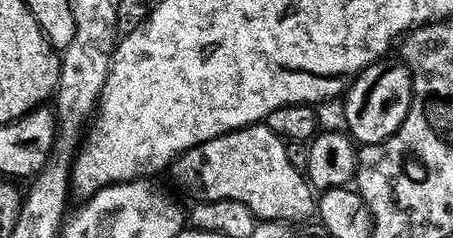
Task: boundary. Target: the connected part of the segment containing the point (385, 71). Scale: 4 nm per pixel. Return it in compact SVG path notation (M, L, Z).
M378 59L368 65L359 76L354 77L343 94L346 125L344 128L358 146L383 143L388 137L395 135L403 119L407 119L407 111L413 98L413 76L409 74L404 60L389 60Z

